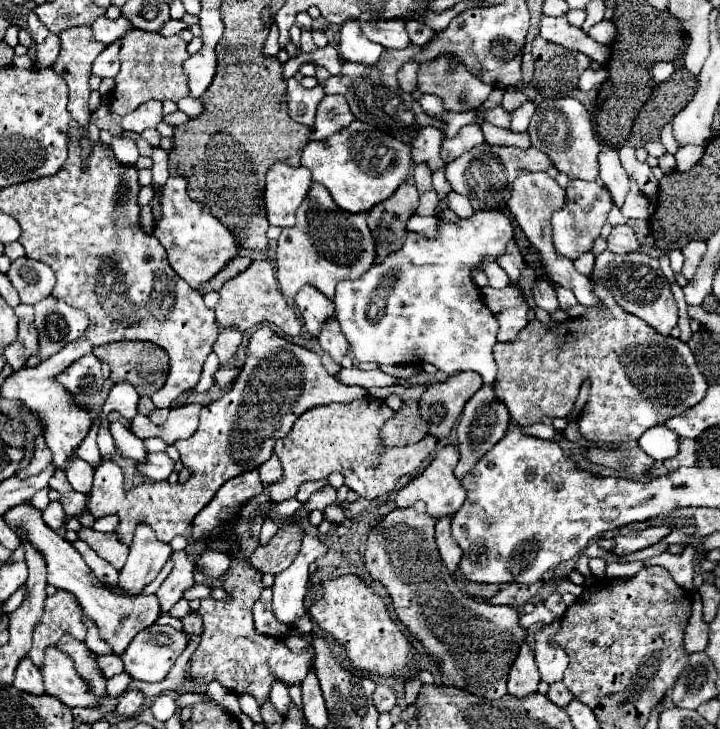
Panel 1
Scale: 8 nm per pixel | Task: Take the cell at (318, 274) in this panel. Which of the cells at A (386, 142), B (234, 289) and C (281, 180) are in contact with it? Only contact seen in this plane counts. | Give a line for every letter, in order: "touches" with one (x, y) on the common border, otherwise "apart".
A: touches (335, 201)
B: touches (278, 282)
C: touches (298, 207)

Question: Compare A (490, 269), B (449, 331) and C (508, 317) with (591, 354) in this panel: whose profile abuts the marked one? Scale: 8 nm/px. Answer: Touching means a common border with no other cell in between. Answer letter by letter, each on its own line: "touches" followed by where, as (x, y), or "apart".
A: apart
B: touches (495, 362)
C: touches (515, 336)

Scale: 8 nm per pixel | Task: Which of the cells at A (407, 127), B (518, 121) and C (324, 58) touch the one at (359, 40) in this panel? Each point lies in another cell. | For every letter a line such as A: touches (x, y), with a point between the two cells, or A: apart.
A: touches (365, 63)
B: apart
C: touches (339, 52)

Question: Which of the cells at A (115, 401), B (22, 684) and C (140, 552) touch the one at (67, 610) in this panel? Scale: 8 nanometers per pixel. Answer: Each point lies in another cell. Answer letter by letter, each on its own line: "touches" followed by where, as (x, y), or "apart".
A: apart
B: touches (33, 663)
C: apart

